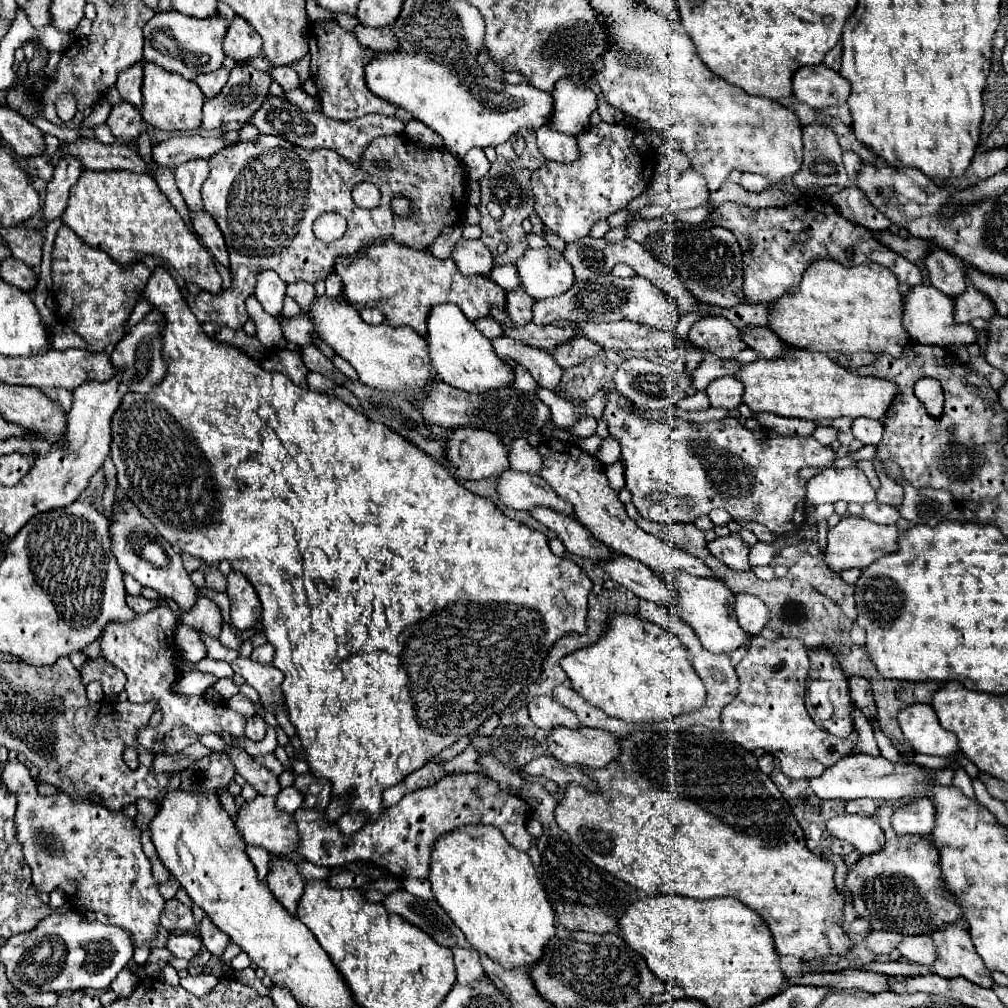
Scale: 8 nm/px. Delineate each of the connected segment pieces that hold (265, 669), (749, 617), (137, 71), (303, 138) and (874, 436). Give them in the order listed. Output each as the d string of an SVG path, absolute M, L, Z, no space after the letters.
M234 659L232 663L232 669L234 673L242 675L244 681L254 687L260 695L260 703L266 711L270 713L278 713L278 711L284 711L286 705L284 705L284 693L280 689L280 683L282 683L282 671L276 669L272 663L268 665L262 665L258 661L252 661L252 659Z
M736 595L734 611L738 615L738 623L744 631L748 631L752 637L760 635L760 631L766 627L770 611L766 611L766 605L754 597L754 595Z
M138 61L134 67L124 69L118 73L116 89L120 91L122 99L132 103L134 107L142 107L142 65L144 61Z
M272 95L266 99L264 107L260 107L250 121L254 127L258 127L260 133L280 135L302 149L318 149L318 147L332 149L352 163L360 161L364 149L370 145L372 139L382 135L404 135L404 127L406 127L406 123L398 121L396 117L386 117L386 115L364 115L352 121L338 123L334 119L328 119L324 113L304 113L298 107L290 105L288 101Z
M854 419L852 423L852 435L854 439L862 441L864 445L876 445L882 439L884 425L874 419Z

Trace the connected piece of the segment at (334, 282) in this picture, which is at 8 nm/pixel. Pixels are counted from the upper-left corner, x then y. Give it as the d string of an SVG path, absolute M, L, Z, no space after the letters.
M332 273L328 279L326 279L326 297L330 299L336 299L336 301L342 301L342 279L338 279L336 273Z

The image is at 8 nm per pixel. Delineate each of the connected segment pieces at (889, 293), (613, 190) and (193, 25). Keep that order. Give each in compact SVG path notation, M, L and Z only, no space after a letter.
M818 259L804 271L802 283L772 305L770 325L772 331L782 341L790 343L796 349L818 351L832 357L840 353L860 353L860 351L868 351L874 355L888 353L892 357L902 357L902 351L910 343L910 335L902 325L902 311L904 311L904 297L900 295L898 279L890 269L878 263L846 267L832 259Z
M600 123L598 127L590 127L586 133L578 135L578 145L580 145L580 159L572 165L562 165L548 161L544 167L532 173L532 191L536 197L536 213L540 215L542 223L558 235L564 243L574 243L582 237L586 237L592 229L592 225L600 219L610 217L612 213L626 209L628 203L638 197L642 191L648 189L652 181L652 173L656 167L656 161L652 161L652 147L644 141L642 133L636 131L634 127L624 127L624 125L608 125Z
M172 11L156 13L156 17L144 27L144 59L170 73L182 75L188 81L196 81L198 75L206 75L222 67L226 57L222 51L226 27L226 19L220 15L212 19L194 19Z

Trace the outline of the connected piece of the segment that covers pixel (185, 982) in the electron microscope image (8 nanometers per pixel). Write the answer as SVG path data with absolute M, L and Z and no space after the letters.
M202 973L202 975L196 975L196 977L188 975L188 977L180 979L180 985L186 991L190 991L192 995L196 995L196 997L204 997L210 991L214 991L214 987L218 985L218 981L220 981L220 977L216 977L216 975L204 975Z

